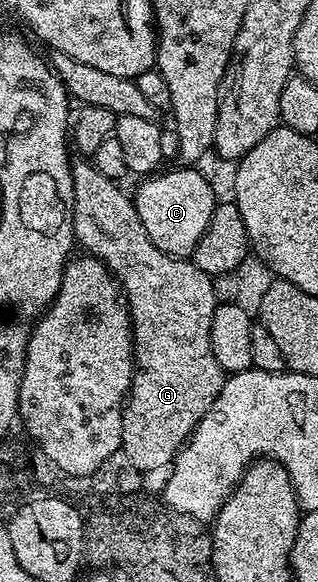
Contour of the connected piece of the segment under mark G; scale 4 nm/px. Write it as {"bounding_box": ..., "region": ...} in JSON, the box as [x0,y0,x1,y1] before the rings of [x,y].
{"bounding_box":[73,159,224,471],"region":[[[78,159],[73,162],[75,242],[79,246],[83,245],[86,248],[83,250],[89,256],[102,260],[106,268],[117,277],[118,284],[122,286],[122,293],[126,296],[126,306],[130,309],[130,327],[134,331],[134,378],[130,384],[130,392],[127,393],[122,407],[121,450],[126,453],[128,459],[132,459],[136,467],[143,471],[149,471],[149,469],[158,469],[161,465],[169,466],[173,462],[178,455],[178,450],[186,444],[186,440],[189,439],[194,428],[200,423],[200,419],[204,419],[208,407],[212,407],[216,395],[220,395],[224,374],[220,363],[216,363],[216,355],[212,355],[212,343],[210,342],[212,339],[212,315],[219,302],[216,294],[214,294],[213,277],[209,277],[207,273],[200,271],[200,267],[196,267],[193,260],[168,255],[164,251],[160,251],[160,247],[156,247],[156,243],[152,243],[152,239],[148,239],[148,231],[144,231],[144,223],[140,223],[140,215],[136,215],[136,207],[131,194],[129,192],[125,193],[120,186],[121,184],[118,181],[108,179],[108,175],[100,175],[100,171],[96,171],[96,167],[89,160]]]}

